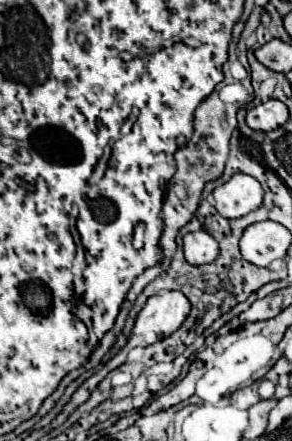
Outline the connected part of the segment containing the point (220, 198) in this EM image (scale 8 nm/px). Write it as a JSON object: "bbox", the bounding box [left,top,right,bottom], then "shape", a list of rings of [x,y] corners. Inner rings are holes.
{"bbox":[213,173,263,219],"shape":[[[237,173],[225,185],[213,191],[213,199],[221,217],[237,219],[261,207],[263,187],[257,179]]]}

